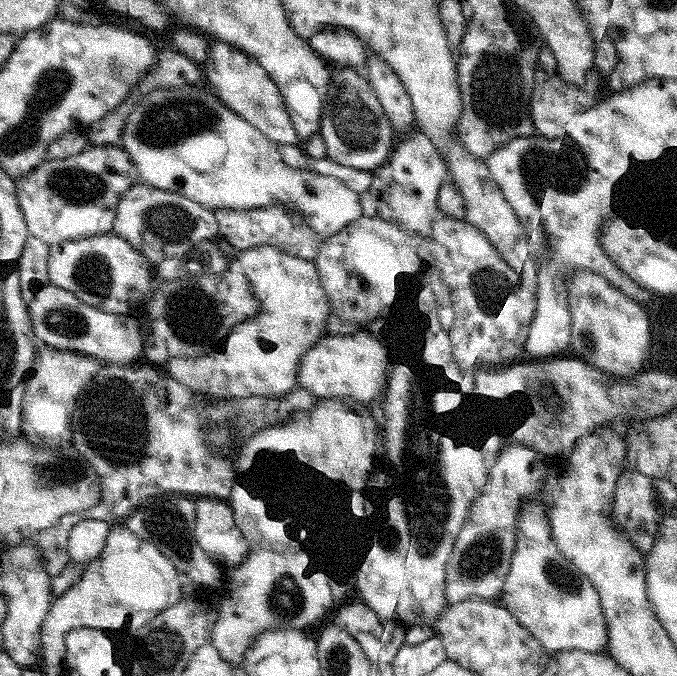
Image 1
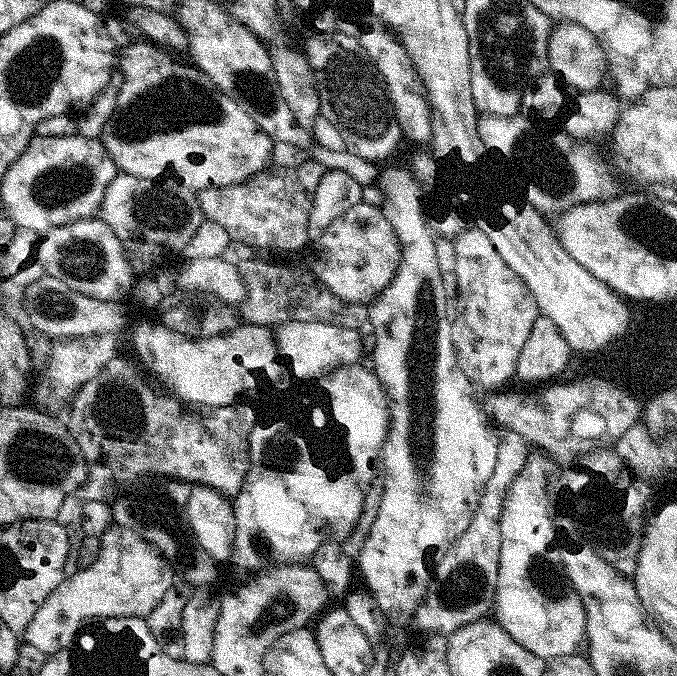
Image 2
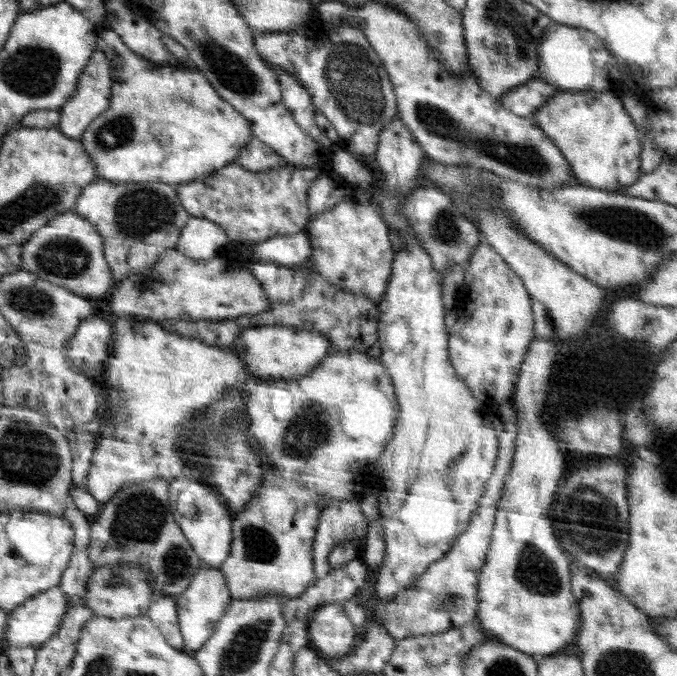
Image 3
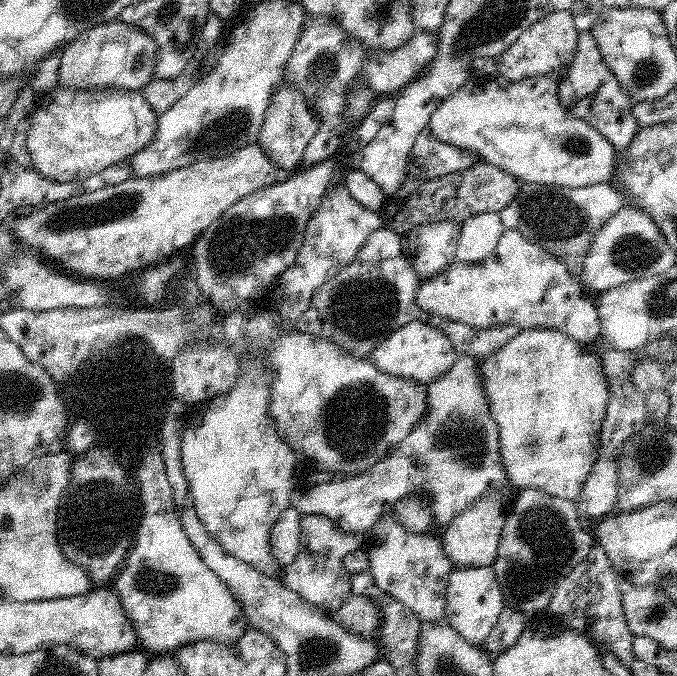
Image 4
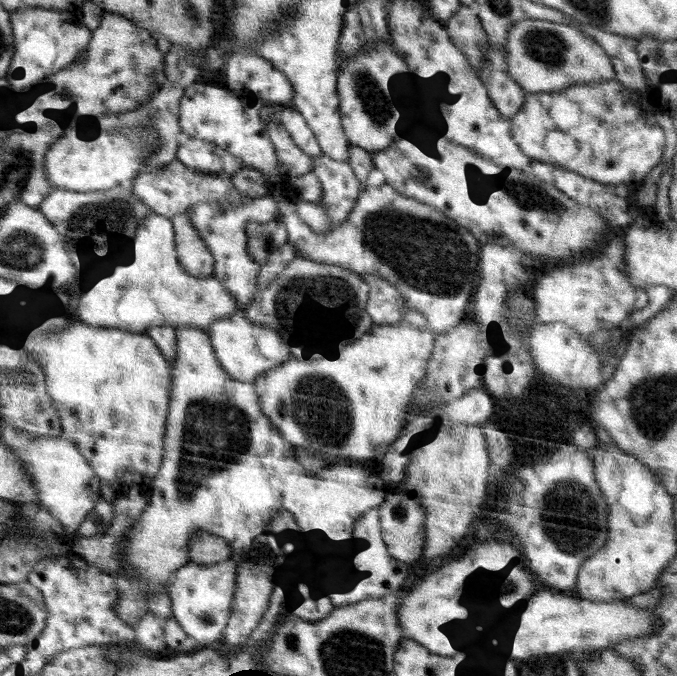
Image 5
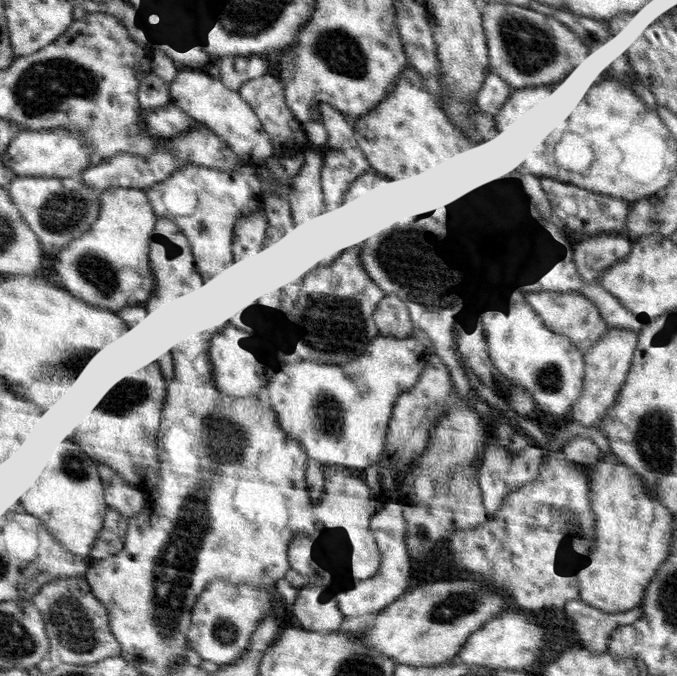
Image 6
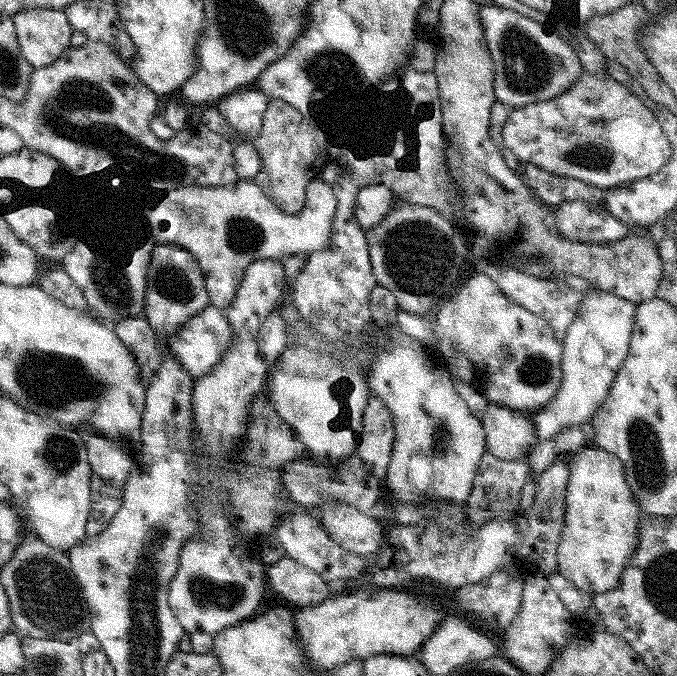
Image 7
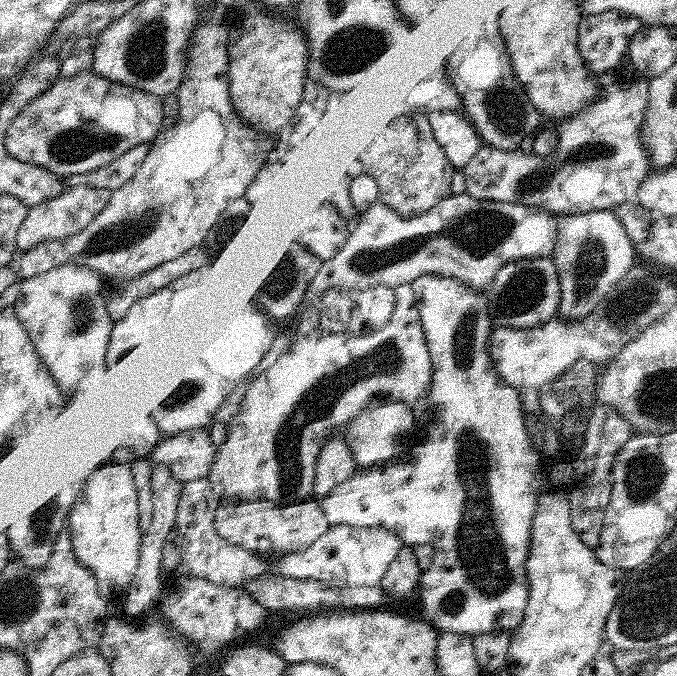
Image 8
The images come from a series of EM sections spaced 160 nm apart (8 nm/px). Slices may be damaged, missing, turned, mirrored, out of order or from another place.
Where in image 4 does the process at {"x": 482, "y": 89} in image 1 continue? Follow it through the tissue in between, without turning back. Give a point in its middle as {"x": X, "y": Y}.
{"x": 173, "y": 20}

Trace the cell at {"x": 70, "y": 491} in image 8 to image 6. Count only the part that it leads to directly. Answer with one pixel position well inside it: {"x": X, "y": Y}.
{"x": 676, "y": 446}

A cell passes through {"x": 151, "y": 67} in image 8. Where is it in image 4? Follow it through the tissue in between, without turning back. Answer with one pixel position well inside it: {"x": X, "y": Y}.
{"x": 115, "y": 56}

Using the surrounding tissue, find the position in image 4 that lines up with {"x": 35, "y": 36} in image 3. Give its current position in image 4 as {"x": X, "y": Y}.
{"x": 641, "y": 36}

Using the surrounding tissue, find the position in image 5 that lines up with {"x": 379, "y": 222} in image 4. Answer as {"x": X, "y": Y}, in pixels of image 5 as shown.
{"x": 297, "y": 222}

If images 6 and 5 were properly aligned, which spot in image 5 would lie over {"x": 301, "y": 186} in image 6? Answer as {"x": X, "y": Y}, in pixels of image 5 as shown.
{"x": 314, "y": 205}

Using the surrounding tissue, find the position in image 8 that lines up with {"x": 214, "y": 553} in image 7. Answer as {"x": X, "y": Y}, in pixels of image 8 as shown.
{"x": 473, "y": 564}

